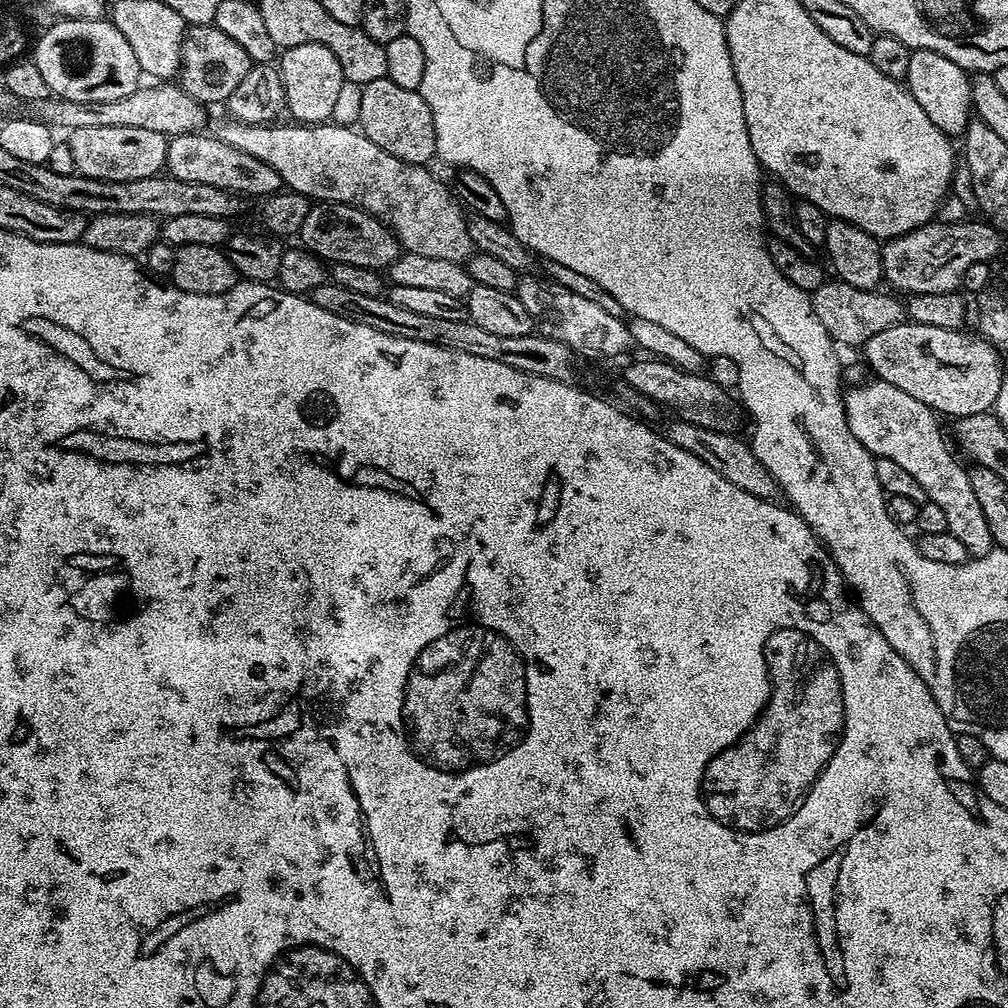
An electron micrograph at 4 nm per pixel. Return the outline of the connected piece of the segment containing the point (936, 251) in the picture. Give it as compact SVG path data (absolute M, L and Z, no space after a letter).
M931 220L927 222L927 224L923 224L922 227L915 228L914 231L907 232L906 235L900 235L896 237L892 237L891 240L887 241L882 247L881 252L883 254L883 272L884 272L884 280L887 283L891 283L896 289L904 292L905 295L912 295L914 293L926 293L926 294L934 294L934 293L950 293L957 291L961 285L964 273L967 268L969 268L972 264L977 262L987 262L993 261L993 257L998 255L1002 248L1002 236L1003 233L996 228L996 226L989 221L981 220L982 222L978 222L976 220L970 222L971 220L963 220L961 222L939 222L937 220Z

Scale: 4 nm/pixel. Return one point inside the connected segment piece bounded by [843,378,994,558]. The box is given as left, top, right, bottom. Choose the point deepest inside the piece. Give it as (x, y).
(890, 424)

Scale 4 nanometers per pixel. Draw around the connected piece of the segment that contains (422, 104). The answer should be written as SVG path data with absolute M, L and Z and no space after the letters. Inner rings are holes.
M383 76L363 85L359 92L360 105L356 108L356 116L360 119L358 128L370 142L386 150L387 154L411 164L427 165L428 159L436 156L434 114L420 91L405 90Z

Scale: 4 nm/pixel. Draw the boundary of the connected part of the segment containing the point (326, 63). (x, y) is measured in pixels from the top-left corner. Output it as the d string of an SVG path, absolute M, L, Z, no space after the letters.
M303 43L299 46L283 49L278 58L278 69L285 90L287 113L291 113L297 123L318 125L327 123L333 117L331 115L342 96L344 88L346 89L346 81L338 58L326 46L322 46L321 43Z

